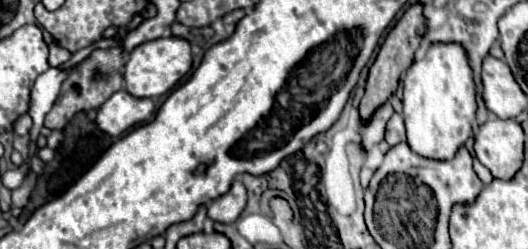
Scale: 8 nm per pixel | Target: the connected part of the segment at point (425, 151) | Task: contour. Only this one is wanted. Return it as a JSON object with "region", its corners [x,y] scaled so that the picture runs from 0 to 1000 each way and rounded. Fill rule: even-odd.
{"region":[[[820,173],[805,229],[786,245],[763,317],[763,478],[771,510],[775,590],[813,639],[858,639],[866,598],[896,542],[896,486],[903,454],[903,341],[888,253],[888,213],[873,173]]]}

